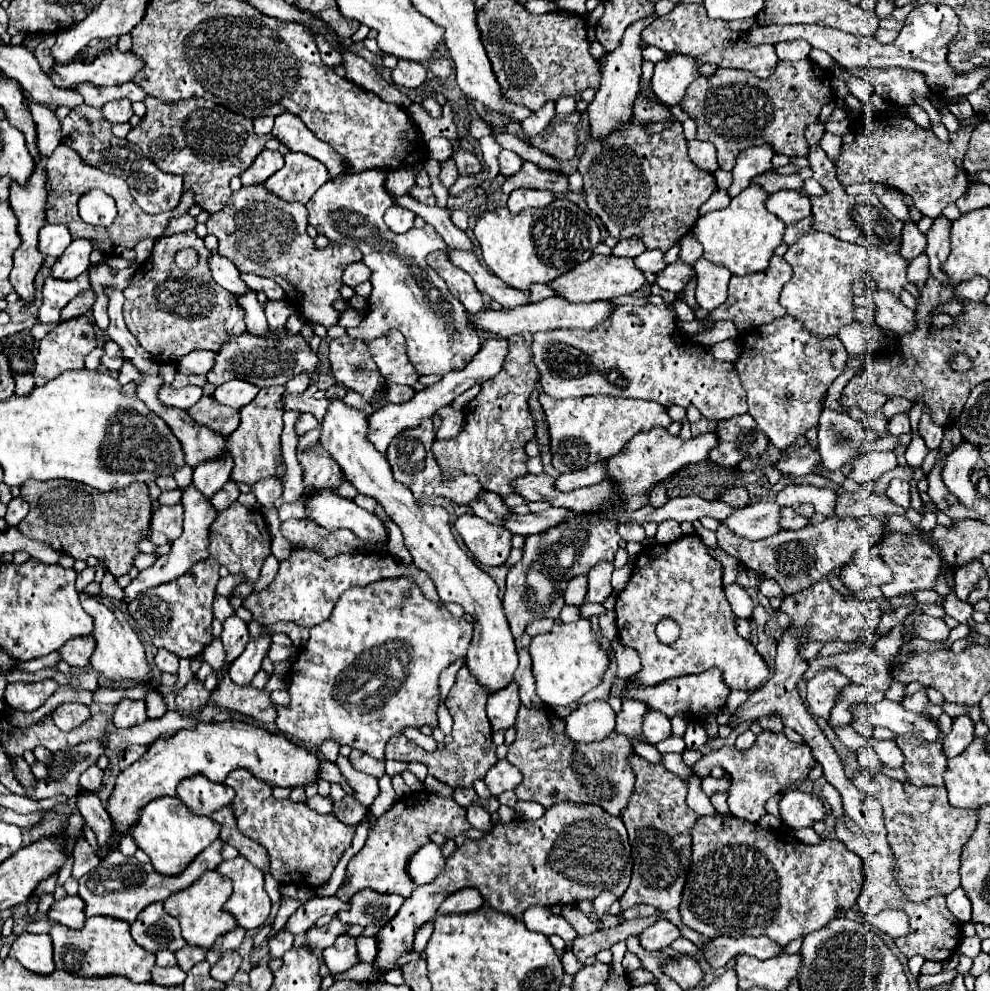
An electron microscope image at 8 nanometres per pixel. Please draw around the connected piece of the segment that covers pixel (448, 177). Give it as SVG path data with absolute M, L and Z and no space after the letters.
M450 158L448 162L444 162L444 164L442 164L440 180L442 180L442 184L444 184L446 188L450 188L450 186L456 182L456 178L458 178L458 170L456 170L456 164L454 164L454 160Z

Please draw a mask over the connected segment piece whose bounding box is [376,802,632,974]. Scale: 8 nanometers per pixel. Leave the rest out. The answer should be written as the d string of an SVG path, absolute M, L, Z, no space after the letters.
M558 802L538 820L496 824L488 836L466 840L458 846L434 882L414 888L392 922L376 934L376 966L382 974L392 970L394 962L412 950L414 932L432 920L436 908L460 888L476 888L486 906L520 918L534 904L578 904L582 900L594 900L604 890L620 898L630 884L630 874L632 854L624 822L600 810L600 806Z

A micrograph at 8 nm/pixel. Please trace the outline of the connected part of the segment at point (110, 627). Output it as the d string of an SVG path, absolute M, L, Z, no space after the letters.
M80 594L80 604L86 608L86 612L94 618L94 640L96 640L96 650L92 654L92 668L110 678L112 682L152 682L154 674L152 674L152 668L150 664L146 662L146 652L144 652L144 644L138 640L136 632L132 630L132 626L126 622L124 614L116 608L112 608L110 604L104 604L100 602L98 598L94 596L88 596L88 594Z

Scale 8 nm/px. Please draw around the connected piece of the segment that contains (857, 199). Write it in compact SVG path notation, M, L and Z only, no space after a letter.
M814 144L806 156L810 160L810 168L814 172L814 180L822 184L826 190L824 196L812 198L812 218L816 224L816 230L828 232L834 238L856 242L856 244L868 244L876 248L886 248L888 252L898 252L900 250L900 236L902 236L902 222L892 216L882 202L878 200L876 194L862 194L862 196L850 196L846 194L844 186L836 180L836 170L832 160L826 156L826 152Z

